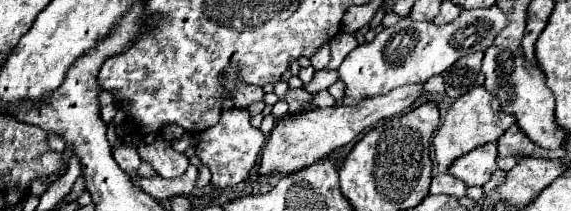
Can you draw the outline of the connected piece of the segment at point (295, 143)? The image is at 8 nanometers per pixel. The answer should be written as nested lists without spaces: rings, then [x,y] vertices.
[[[424,83],[418,85],[406,85],[406,87],[396,87],[386,95],[378,97],[368,97],[360,101],[358,105],[336,105],[336,107],[326,107],[326,109],[312,109],[300,115],[286,115],[276,123],[272,129],[264,149],[262,149],[262,161],[258,167],[260,175],[272,175],[272,173],[294,173],[302,167],[308,167],[328,153],[332,153],[336,147],[342,147],[350,143],[354,137],[358,137],[364,129],[370,125],[388,119],[392,115],[402,115],[406,109],[412,107],[412,103],[424,93]]]

